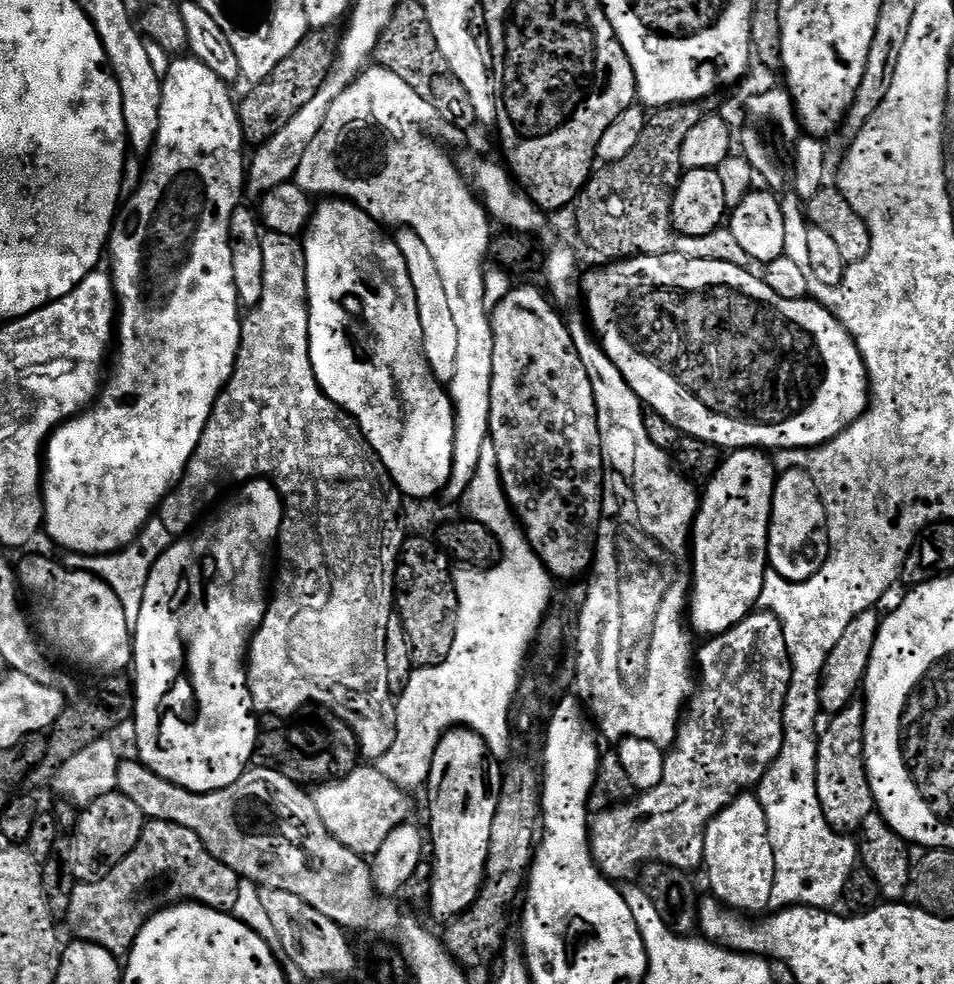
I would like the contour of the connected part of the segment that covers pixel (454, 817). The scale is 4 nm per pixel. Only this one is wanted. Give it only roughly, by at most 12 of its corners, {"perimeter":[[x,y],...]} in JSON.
{"perimeter":[[449,728],[426,783],[428,908],[451,922],[486,879],[500,786]]}

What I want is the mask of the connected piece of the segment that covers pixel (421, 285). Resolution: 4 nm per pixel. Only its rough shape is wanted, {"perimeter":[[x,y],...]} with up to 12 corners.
{"perimeter":[[411,230],[394,239],[414,286],[424,357],[451,385],[458,329],[442,274]]}

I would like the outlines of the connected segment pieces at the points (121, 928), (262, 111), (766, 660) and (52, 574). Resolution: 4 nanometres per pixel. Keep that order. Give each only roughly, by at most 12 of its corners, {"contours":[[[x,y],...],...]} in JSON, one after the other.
{"contours":[[[148,820],[77,883],[77,941],[117,958],[181,902],[231,913],[242,877],[194,830]],[[307,35],[238,104],[261,146],[310,102],[337,49]],[[779,618],[699,645],[698,687],[648,791],[605,810],[660,822],[704,862],[709,821],[779,759],[792,663]],[[51,555],[16,568],[39,639],[84,672],[123,673],[118,594]]]}

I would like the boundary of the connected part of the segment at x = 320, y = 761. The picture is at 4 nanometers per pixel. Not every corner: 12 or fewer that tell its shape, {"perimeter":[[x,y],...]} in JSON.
{"perimeter":[[261,715],[257,765],[301,786],[348,776],[360,744],[339,718]]}

